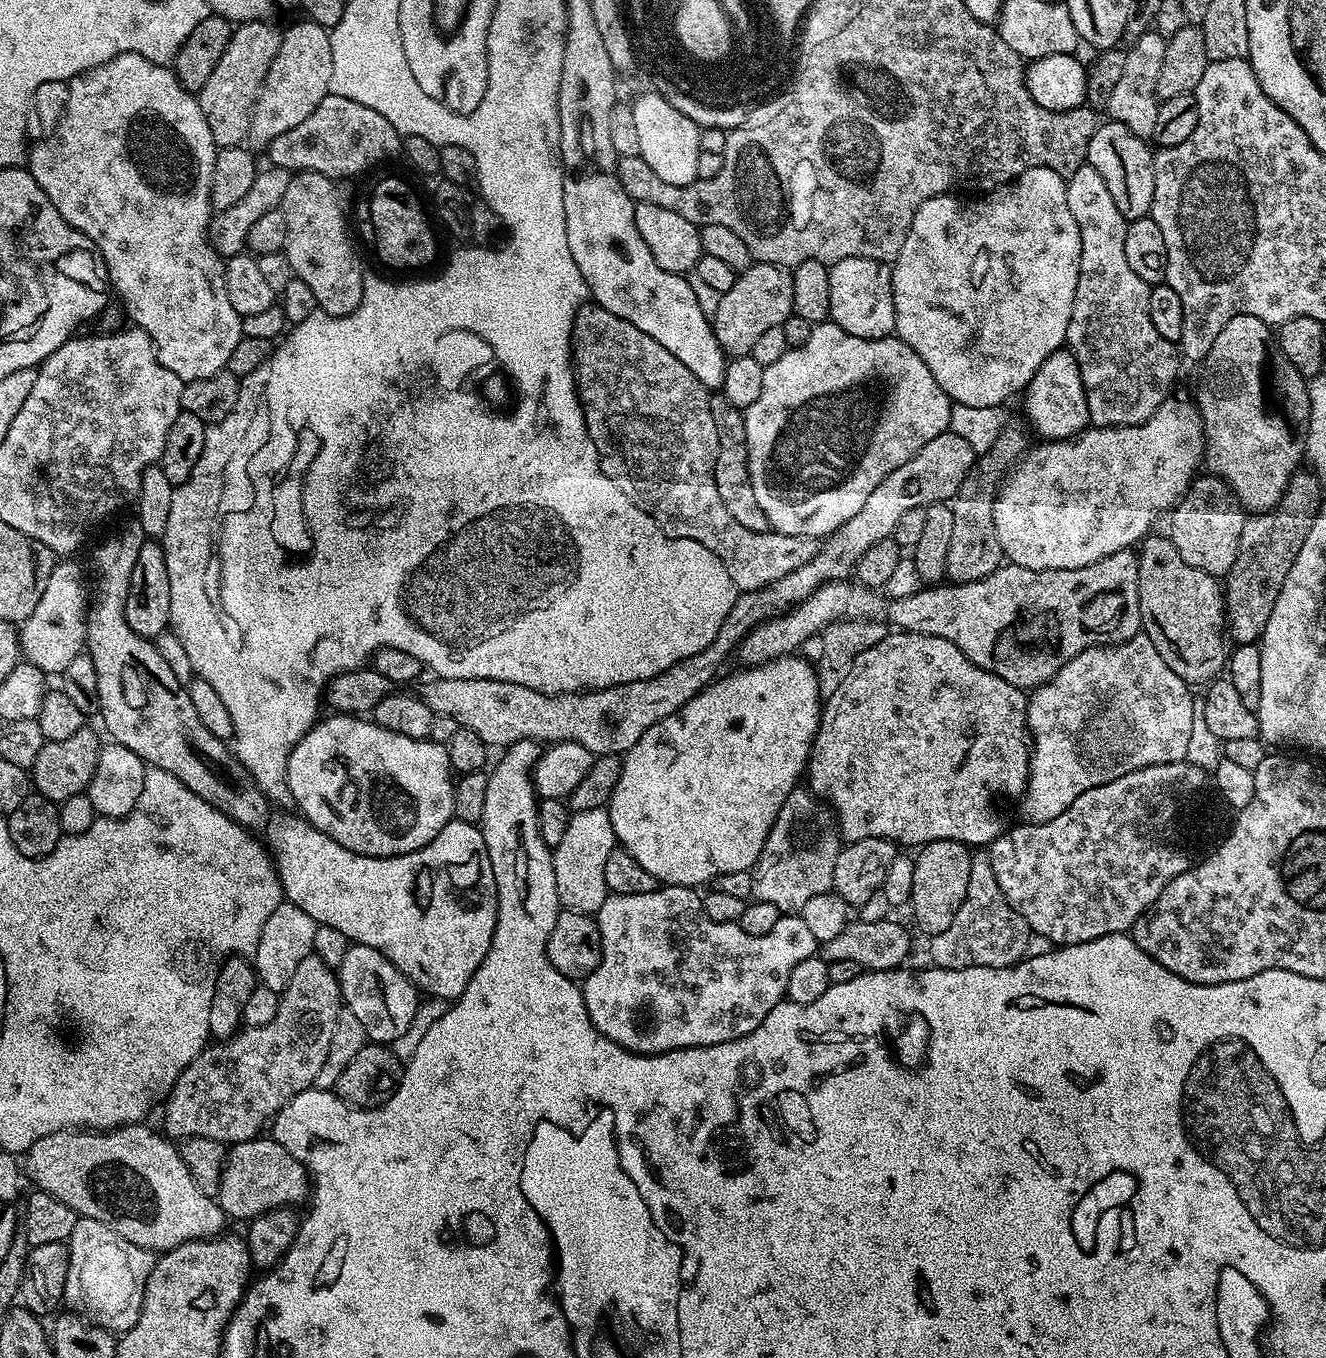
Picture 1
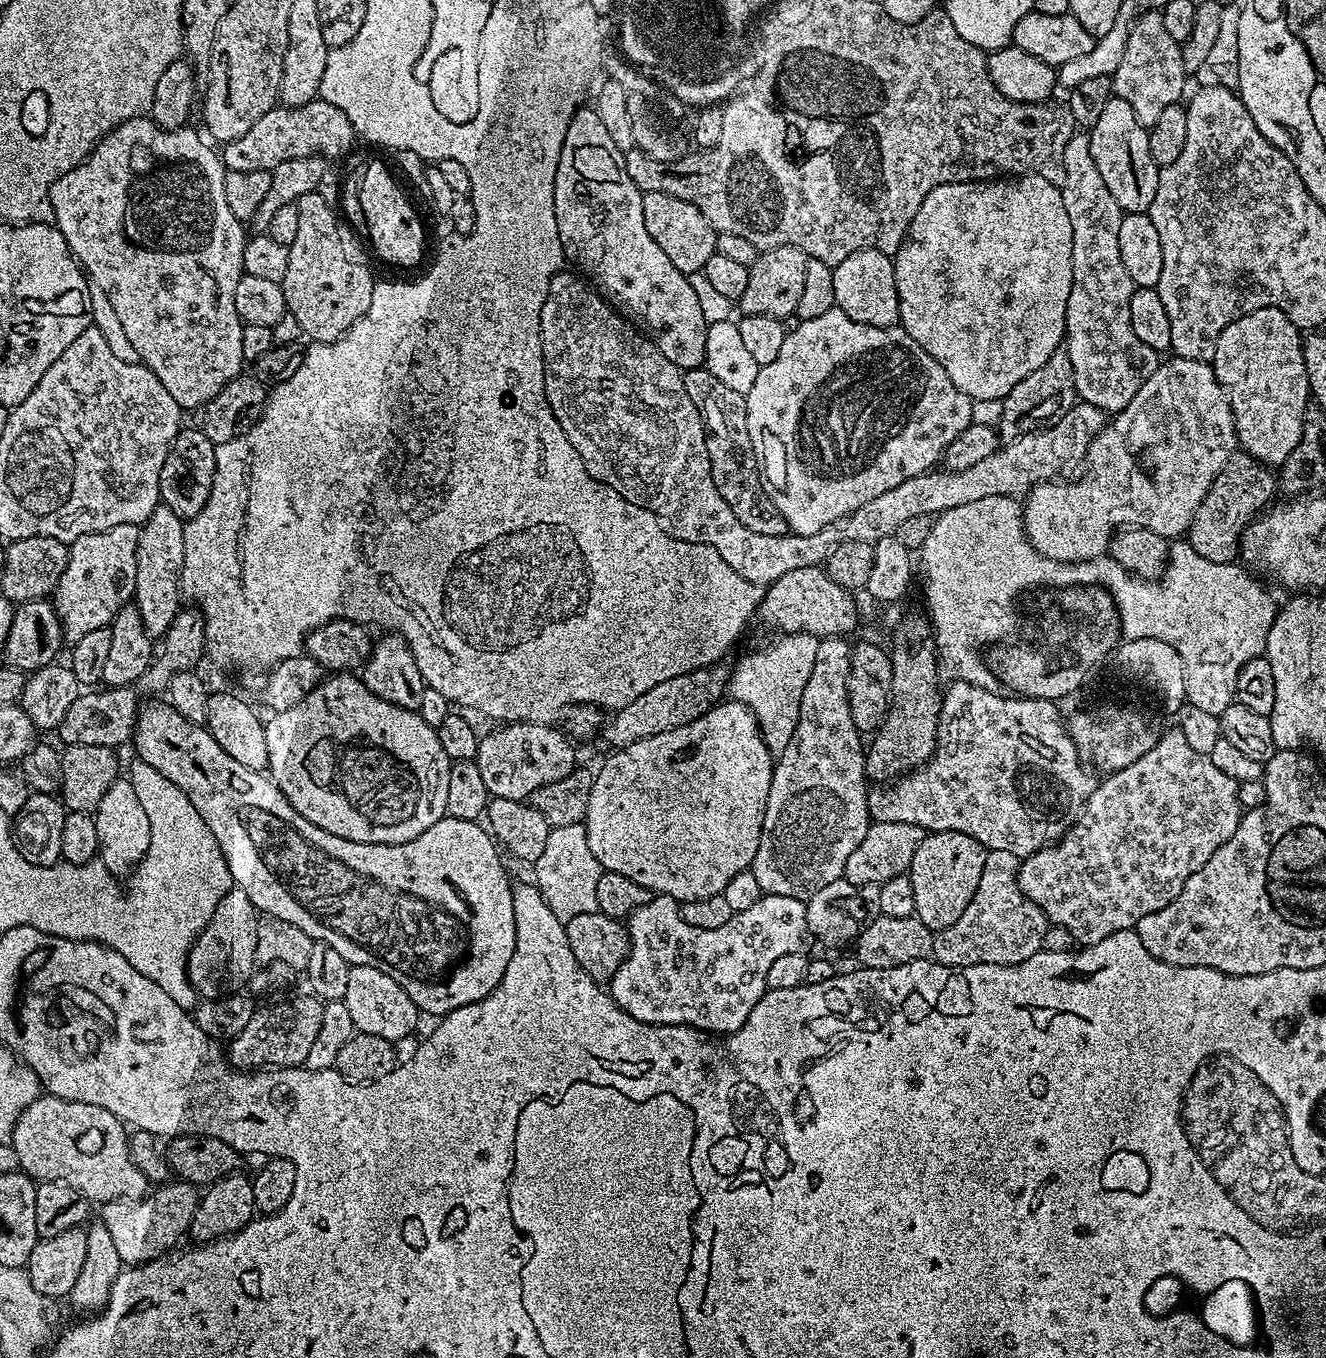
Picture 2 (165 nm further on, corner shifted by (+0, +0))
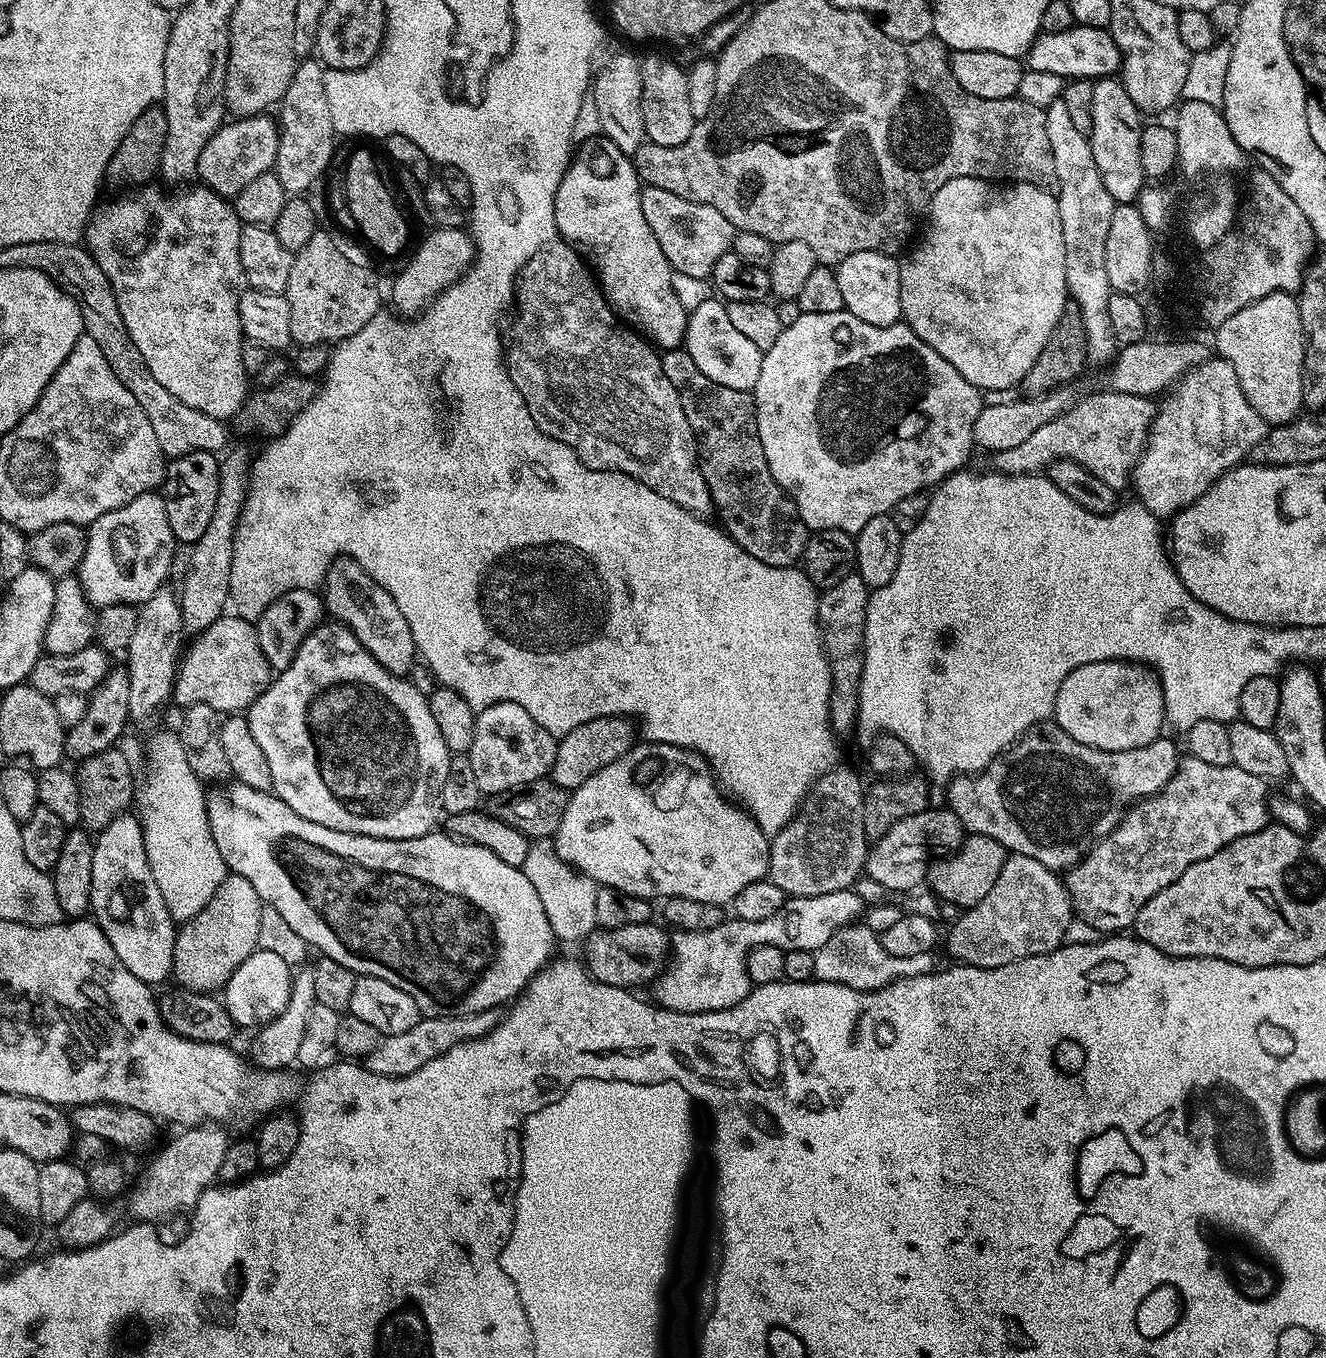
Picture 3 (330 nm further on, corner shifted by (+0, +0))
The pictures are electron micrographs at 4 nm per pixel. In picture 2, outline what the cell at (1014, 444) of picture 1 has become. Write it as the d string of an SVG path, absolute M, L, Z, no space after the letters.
M1057 346L1054 354L1050 354L1046 358L1046 362L1042 362L1038 366L1038 370L1026 374L1026 378L1022 378L1022 382L1018 382L1018 386L1009 388L1008 393L1002 399L1004 405L998 425L998 435L1001 441L1017 440L1026 432L1035 432L1037 428L1050 428L1054 422L1058 422L1058 418L1062 418L1062 414L1066 414L1066 410L1070 410L1078 403L1074 386L1074 366L1070 366L1070 354L1067 347Z

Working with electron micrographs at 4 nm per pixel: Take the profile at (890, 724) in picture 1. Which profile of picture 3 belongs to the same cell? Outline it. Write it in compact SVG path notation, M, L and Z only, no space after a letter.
M1033 730L1020 737L1007 752L992 760L984 771L957 776L947 785L947 807L973 836L994 838L1009 853L1042 862L1053 870L1067 870L1083 860L1099 840L1112 833L1129 808L1156 796L1174 778L1182 755L1172 740L1158 738L1145 748L1103 752L1074 742L1065 732Z

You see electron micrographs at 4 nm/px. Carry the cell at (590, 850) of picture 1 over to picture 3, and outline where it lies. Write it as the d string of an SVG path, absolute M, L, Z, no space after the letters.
M551 839L529 843L523 869L526 878L530 878L530 886L534 886L534 891L542 901L542 910L546 910L546 918L550 921L550 928L554 930L557 941L564 943L565 940L568 944L579 945L587 940L589 934L597 931L598 885L595 880L558 858Z

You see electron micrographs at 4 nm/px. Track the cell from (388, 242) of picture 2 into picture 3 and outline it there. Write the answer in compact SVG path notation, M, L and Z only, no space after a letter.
M356 148L348 156L348 165L344 168L344 200L348 203L348 212L357 230L364 235L365 245L368 243L374 251L384 256L396 256L407 246L408 220L396 205L391 190L384 185L376 169L376 160L368 148Z

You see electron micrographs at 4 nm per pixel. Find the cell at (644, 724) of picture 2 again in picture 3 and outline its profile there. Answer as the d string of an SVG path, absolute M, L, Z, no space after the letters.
M593 716L576 724L574 730L559 737L550 779L565 790L582 786L590 774L598 774L602 766L610 766L614 758L622 758L637 743L638 732L632 729L632 724L631 719L622 716Z

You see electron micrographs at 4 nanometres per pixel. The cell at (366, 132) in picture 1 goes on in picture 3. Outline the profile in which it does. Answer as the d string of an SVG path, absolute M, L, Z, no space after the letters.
M268 114L241 116L221 124L199 154L196 163L197 179L212 192L225 198L234 198L246 190L246 185L254 182L258 174L273 171L280 134L277 121L270 117Z

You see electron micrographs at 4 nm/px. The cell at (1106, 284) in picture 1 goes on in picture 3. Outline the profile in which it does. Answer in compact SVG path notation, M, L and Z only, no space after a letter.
M1063 99L1048 105L1046 111L1046 132L1050 134L1056 184L1060 188L1058 210L1066 242L1068 295L1082 314L1082 324L1086 326L1089 361L1093 365L1107 365L1118 351L1118 341L1110 324L1110 298L1113 290L1110 277L1106 274L1106 234L1110 234L1110 214L1114 214L1117 203L1112 199L1110 190L1106 190L1102 174L1098 174L1089 137L1083 136L1074 127L1074 121L1070 119Z

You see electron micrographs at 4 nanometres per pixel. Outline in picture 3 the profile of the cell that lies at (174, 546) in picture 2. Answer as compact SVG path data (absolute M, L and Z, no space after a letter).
M171 587L160 588L150 597L145 604L139 605L138 622L134 626L134 635L130 637L130 646L126 653L126 671L130 678L130 710L128 711L129 721L144 724L167 700L173 699L172 686L176 682L176 669L178 659L182 654L182 643L180 636L184 632L184 618L180 614L180 601L177 593L170 590Z

